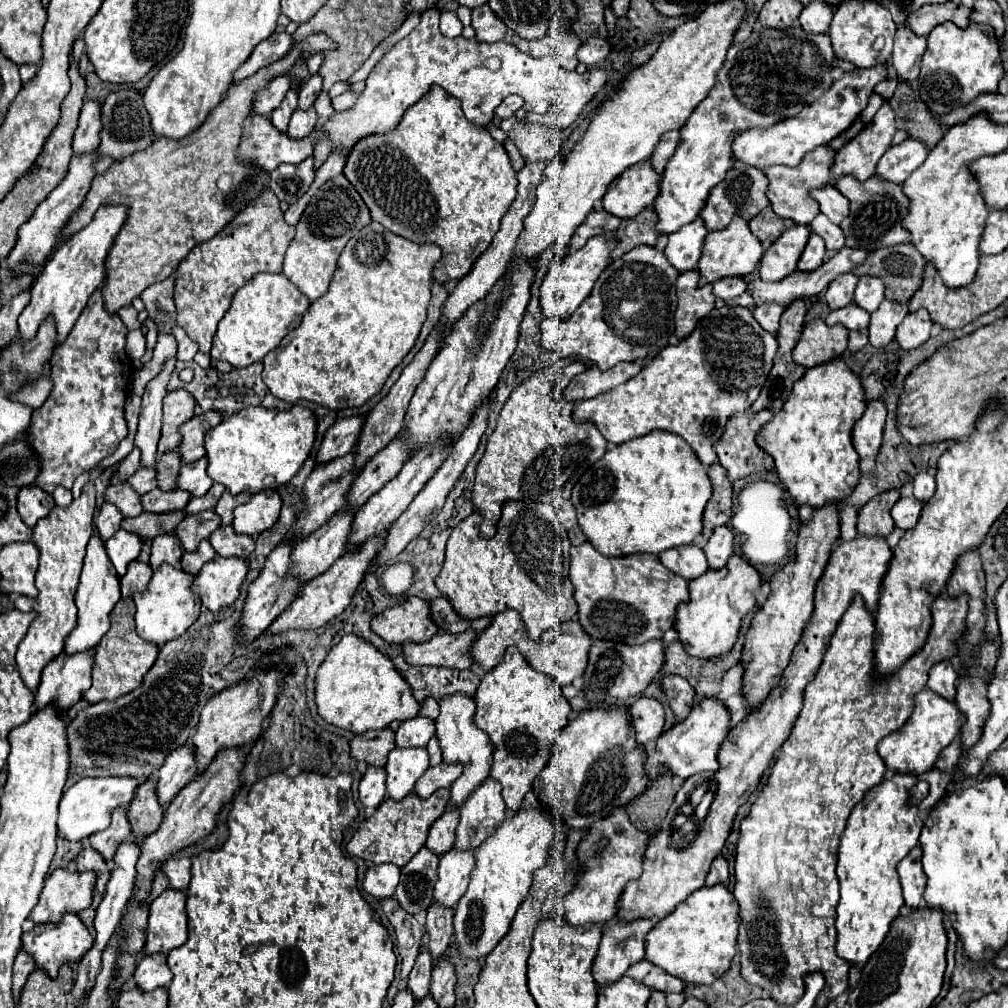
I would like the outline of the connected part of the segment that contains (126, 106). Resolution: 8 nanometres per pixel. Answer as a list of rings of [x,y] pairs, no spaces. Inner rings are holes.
[[[124,86],[118,92],[108,94],[108,98],[102,102],[102,124],[104,128],[100,132],[98,152],[100,156],[112,156],[114,162],[146,150],[154,142],[154,130],[150,130],[150,114],[144,108],[142,92],[132,86]]]

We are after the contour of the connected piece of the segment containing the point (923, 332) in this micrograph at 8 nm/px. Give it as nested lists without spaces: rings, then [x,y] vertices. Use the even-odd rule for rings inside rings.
[[[920,308],[918,312],[910,312],[902,320],[902,324],[898,324],[896,340],[898,340],[900,348],[904,348],[904,350],[918,348],[930,338],[930,328],[932,328],[930,314],[924,308]]]

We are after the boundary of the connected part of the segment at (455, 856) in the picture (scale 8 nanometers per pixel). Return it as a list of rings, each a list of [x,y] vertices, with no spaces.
[[[474,848],[470,852],[446,852],[440,858],[438,882],[434,886],[434,900],[454,908],[466,892],[470,872],[474,870]]]

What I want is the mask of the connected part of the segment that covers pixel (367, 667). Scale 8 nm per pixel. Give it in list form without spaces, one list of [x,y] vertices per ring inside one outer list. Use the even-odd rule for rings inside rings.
[[[344,636],[326,656],[316,672],[316,704],[320,716],[356,734],[386,728],[394,720],[408,720],[418,714],[418,700],[410,684],[396,670],[392,660],[358,636]]]

